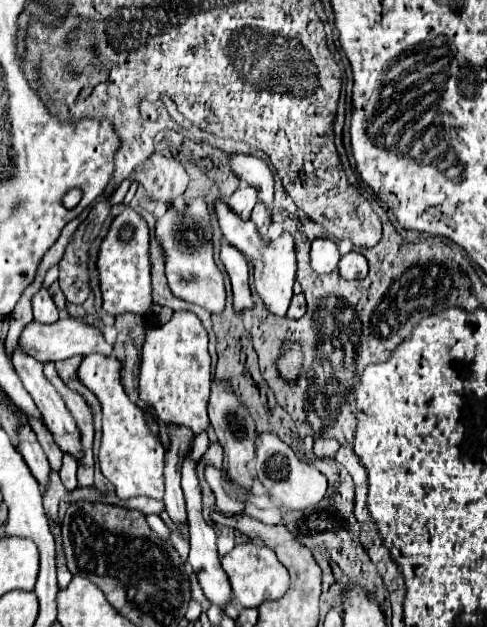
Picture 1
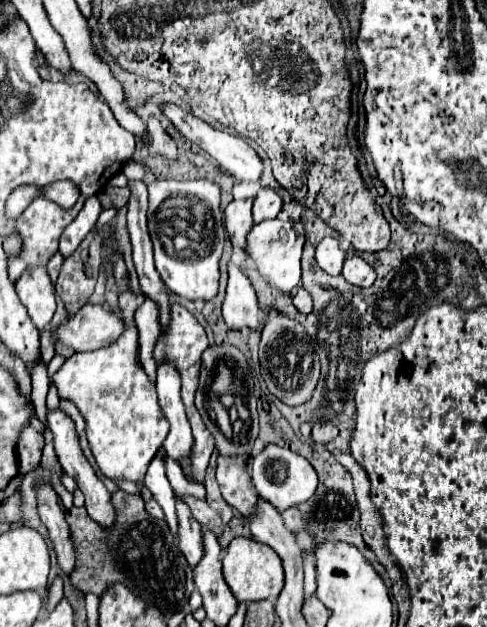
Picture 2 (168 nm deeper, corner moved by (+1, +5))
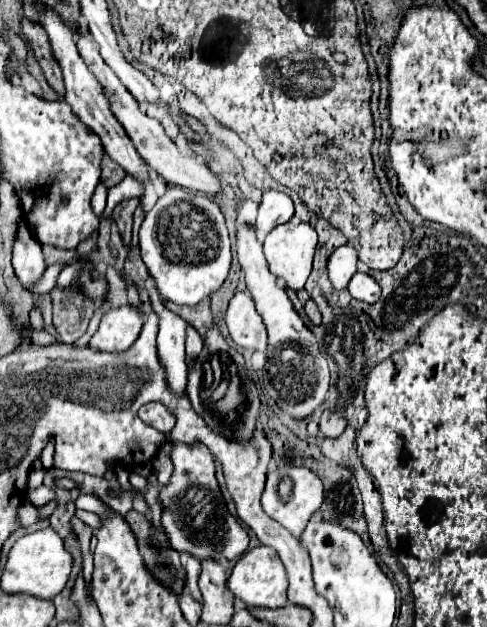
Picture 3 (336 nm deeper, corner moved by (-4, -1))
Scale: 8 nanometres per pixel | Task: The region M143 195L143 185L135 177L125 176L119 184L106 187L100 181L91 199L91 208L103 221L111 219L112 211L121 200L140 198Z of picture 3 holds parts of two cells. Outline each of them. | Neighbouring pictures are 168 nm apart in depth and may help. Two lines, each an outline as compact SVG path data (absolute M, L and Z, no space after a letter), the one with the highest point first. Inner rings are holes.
M125 176L119 184L109 187L107 194L107 203L103 213L101 213L101 219L107 221L111 219L112 211L115 206L120 203L121 200L130 198L140 198L143 195L143 185L135 177Z
M100 181L98 186L96 186L94 194L92 195L91 208L98 217L101 217L101 213L103 213L106 206L108 191L109 187L106 187L103 182Z

